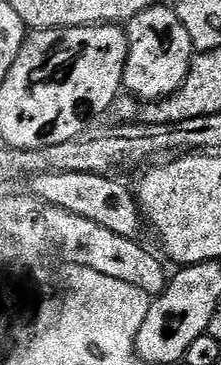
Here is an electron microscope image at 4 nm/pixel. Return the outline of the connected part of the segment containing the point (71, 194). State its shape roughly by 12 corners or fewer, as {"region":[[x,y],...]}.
{"region":[[31,174],[29,193],[125,238],[135,191],[105,174]]}

